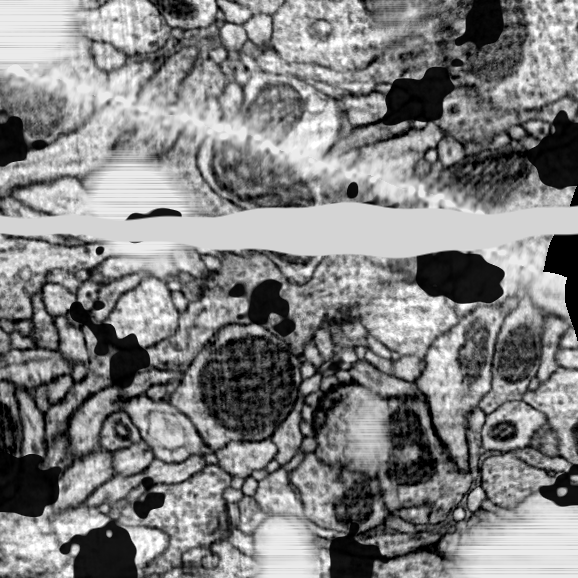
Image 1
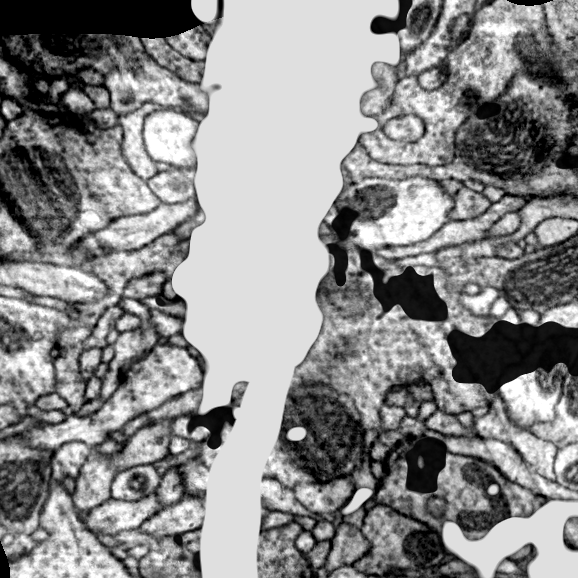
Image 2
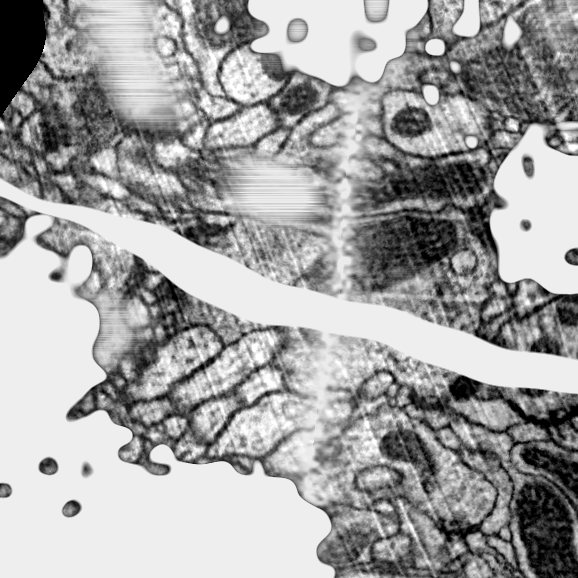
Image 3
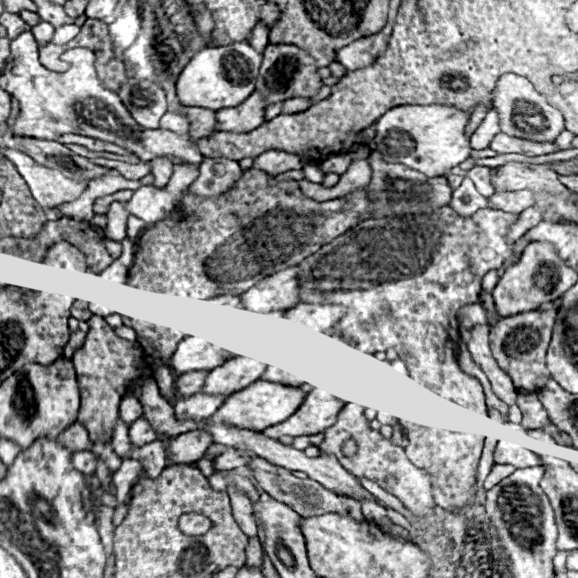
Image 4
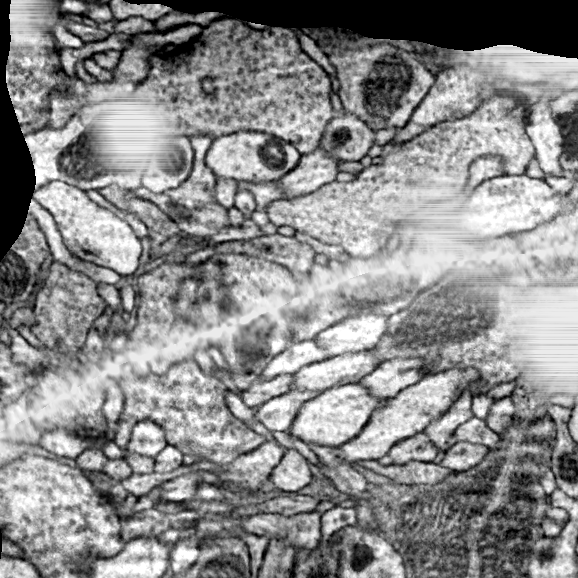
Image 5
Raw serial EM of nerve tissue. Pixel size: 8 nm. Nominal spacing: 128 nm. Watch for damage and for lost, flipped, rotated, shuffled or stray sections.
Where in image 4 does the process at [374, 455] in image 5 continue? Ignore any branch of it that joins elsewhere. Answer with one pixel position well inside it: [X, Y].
[321, 409]

